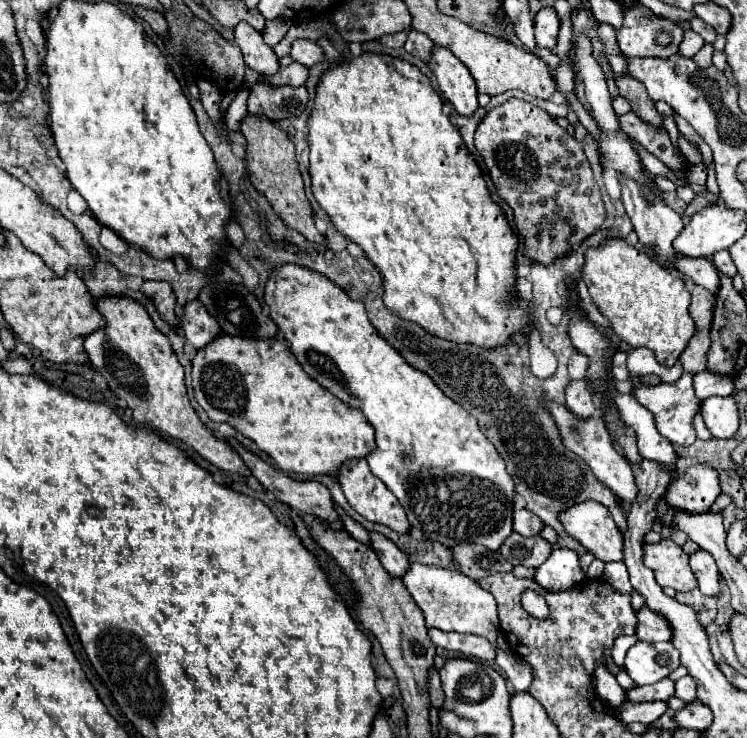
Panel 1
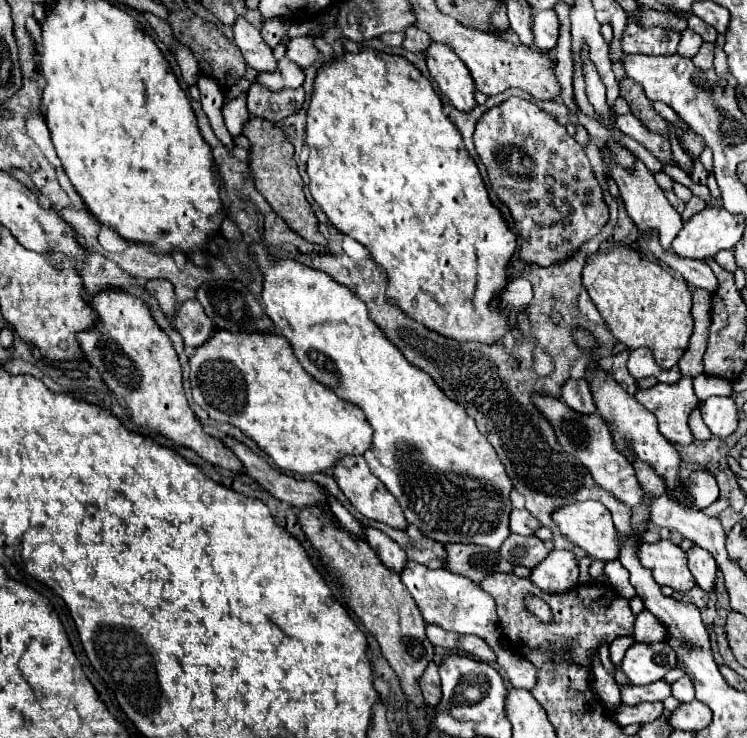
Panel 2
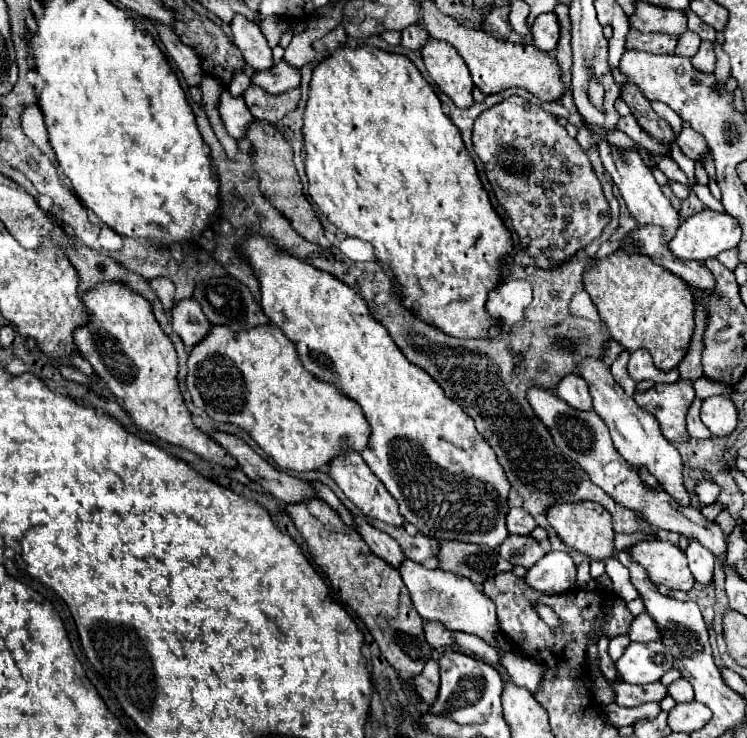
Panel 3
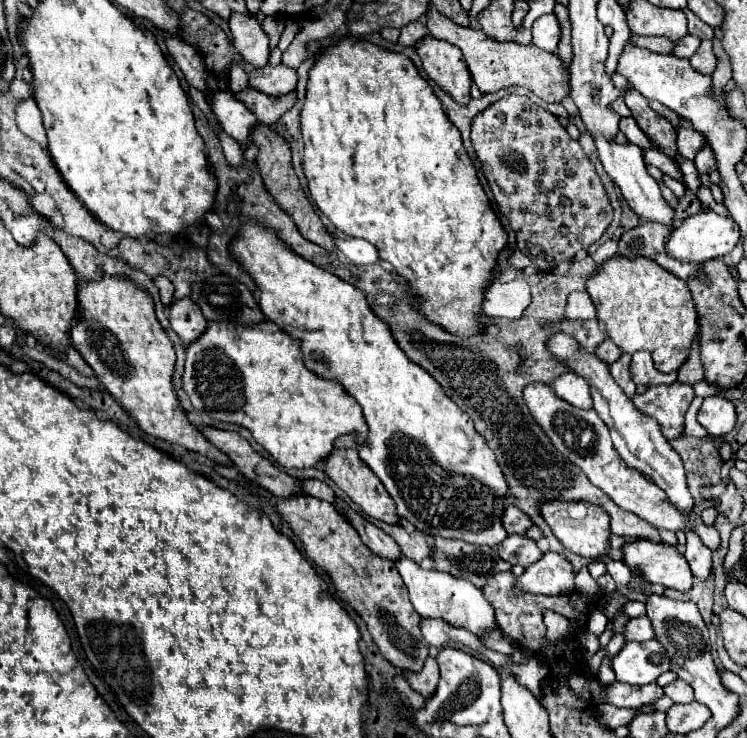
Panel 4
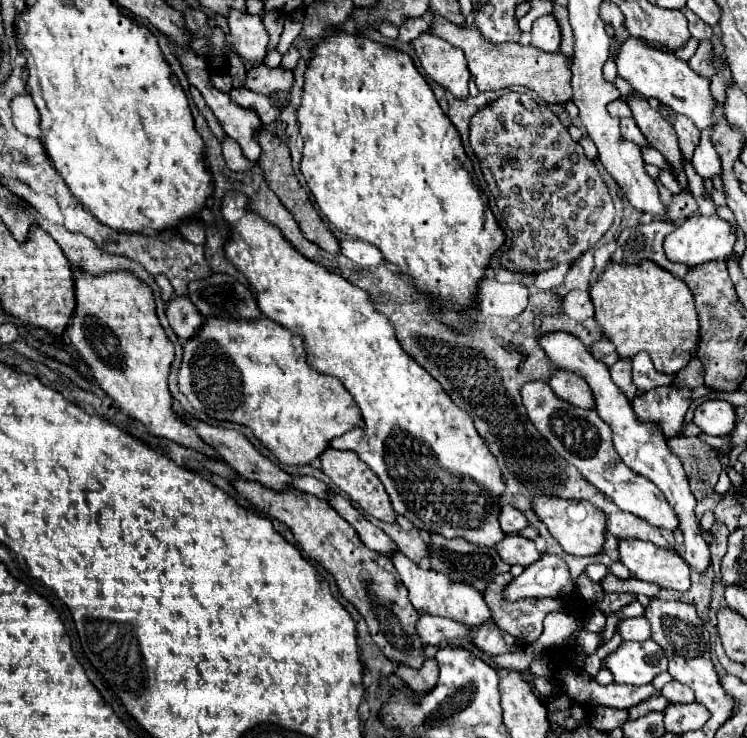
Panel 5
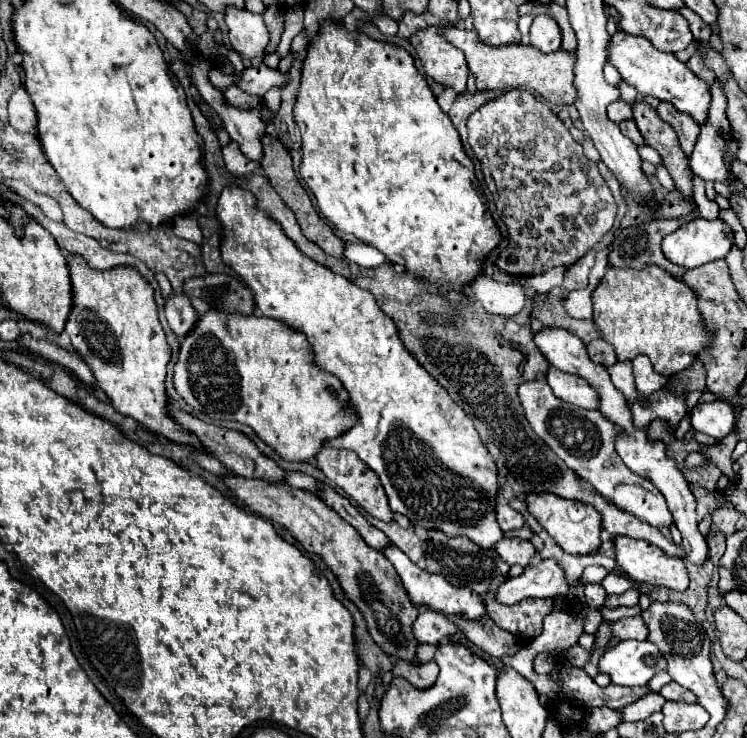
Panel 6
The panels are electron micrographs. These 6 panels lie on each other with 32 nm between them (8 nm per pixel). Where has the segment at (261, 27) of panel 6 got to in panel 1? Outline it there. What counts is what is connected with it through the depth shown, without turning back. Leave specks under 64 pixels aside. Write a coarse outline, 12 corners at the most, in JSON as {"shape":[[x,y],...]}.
{"shape":[[244,20],[234,28],[248,68],[264,76],[278,70],[274,50]]}

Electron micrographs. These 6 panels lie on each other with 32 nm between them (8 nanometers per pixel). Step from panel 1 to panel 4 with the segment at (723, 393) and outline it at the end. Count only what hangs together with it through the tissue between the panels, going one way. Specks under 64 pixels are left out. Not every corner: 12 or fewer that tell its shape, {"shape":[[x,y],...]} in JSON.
{"shape":[[706,382],[696,384],[695,396],[702,398],[720,394],[722,388]]}

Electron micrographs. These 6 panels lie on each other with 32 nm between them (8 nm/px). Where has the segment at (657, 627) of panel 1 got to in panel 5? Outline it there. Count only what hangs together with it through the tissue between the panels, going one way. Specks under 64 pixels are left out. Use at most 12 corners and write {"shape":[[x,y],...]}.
{"shape":[[644,616],[624,618],[616,632],[624,640],[648,640],[650,624]]}

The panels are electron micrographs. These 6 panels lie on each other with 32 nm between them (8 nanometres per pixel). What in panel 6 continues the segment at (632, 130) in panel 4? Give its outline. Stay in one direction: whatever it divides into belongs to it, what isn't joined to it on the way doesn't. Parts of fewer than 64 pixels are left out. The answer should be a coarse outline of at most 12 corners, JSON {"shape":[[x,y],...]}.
{"shape":[[634,120],[620,122],[620,130],[634,144],[644,144]]}

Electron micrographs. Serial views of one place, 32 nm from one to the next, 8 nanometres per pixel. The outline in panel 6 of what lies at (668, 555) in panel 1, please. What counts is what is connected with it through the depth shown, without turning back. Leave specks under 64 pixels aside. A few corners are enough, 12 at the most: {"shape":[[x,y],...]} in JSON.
{"shape":[[614,536],[616,564],[630,580],[680,592],[680,558]]}

